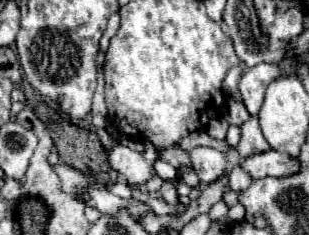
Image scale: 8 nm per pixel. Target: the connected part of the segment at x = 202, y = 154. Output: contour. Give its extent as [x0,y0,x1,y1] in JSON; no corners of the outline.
[191,147,227,183]

